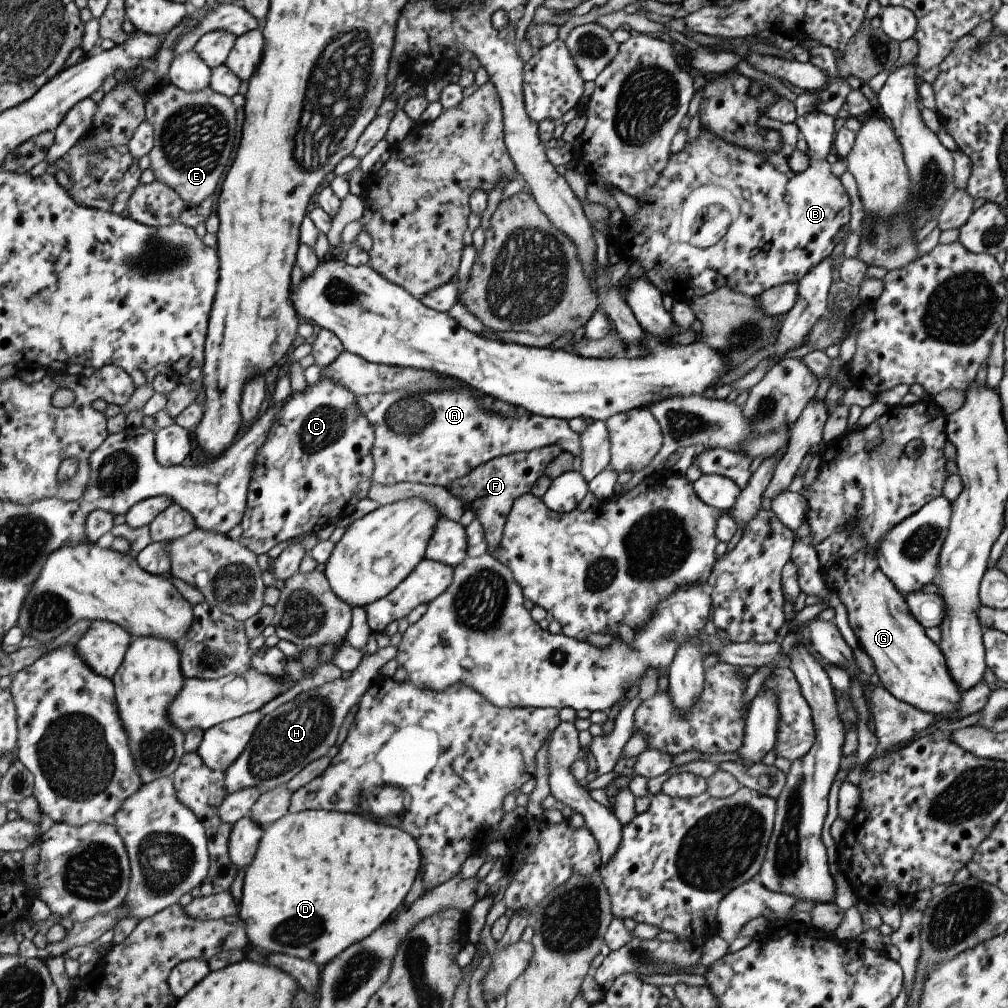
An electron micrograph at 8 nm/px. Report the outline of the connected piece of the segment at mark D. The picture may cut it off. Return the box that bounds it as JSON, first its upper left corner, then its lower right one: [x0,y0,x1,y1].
[237,810,420,968]

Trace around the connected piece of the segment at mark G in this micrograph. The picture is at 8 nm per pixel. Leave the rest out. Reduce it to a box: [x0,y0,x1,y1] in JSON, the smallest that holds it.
[799,400,962,721]

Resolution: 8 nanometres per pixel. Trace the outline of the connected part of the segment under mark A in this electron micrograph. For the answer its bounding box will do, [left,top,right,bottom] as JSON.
[355,384,579,485]

